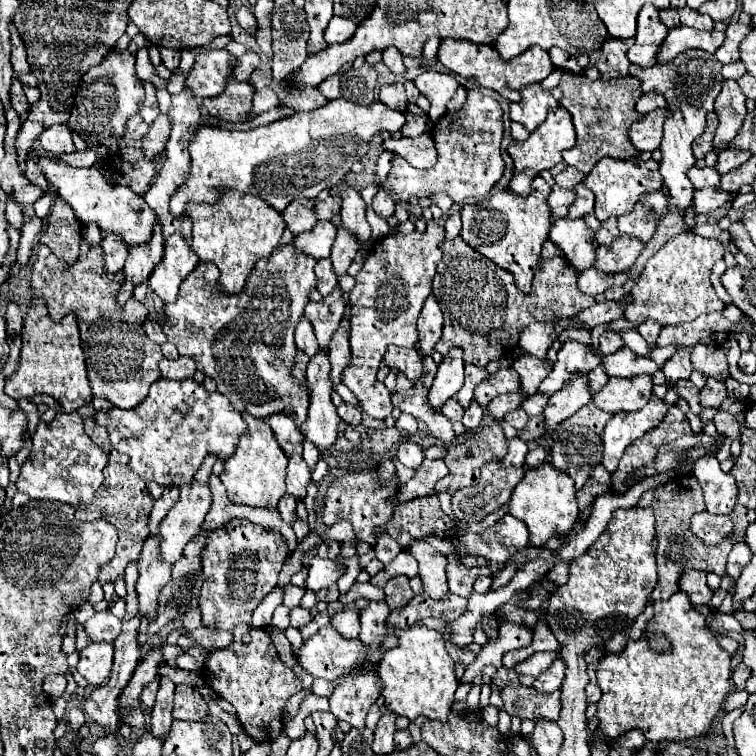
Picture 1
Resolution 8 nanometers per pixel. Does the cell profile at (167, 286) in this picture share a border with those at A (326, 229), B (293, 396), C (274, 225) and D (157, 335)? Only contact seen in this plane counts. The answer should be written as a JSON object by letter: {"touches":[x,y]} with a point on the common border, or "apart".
{"A":"apart","B":{"touches":[181,284]},"C":{"touches":[195,252]},"D":"apart"}

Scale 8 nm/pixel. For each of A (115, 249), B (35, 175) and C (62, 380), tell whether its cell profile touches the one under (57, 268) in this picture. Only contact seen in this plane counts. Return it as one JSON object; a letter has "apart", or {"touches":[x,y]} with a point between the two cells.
{"A":{"touches":[103,262]},"B":"apart","C":{"touches":[78,330]}}

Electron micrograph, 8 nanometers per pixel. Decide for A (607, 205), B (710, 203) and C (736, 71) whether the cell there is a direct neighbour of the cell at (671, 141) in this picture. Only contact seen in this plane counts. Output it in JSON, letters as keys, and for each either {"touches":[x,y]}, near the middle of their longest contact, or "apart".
{"A":{"touches":[660,174]},"B":{"touches":[692,196]},"C":{"touches":[721,72]}}

